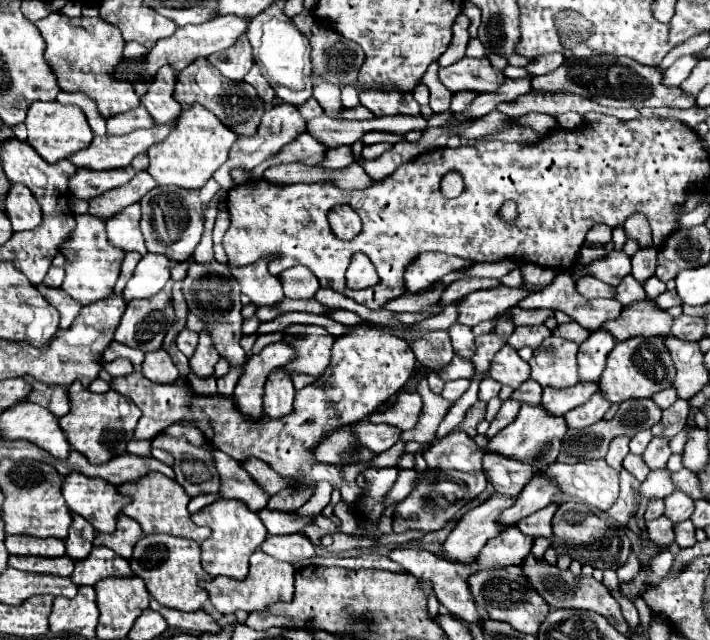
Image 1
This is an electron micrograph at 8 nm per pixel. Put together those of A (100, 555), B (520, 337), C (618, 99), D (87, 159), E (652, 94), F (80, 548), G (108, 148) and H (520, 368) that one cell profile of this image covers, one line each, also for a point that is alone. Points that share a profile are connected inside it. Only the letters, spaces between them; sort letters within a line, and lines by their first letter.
A
B
C E
D G
F
H

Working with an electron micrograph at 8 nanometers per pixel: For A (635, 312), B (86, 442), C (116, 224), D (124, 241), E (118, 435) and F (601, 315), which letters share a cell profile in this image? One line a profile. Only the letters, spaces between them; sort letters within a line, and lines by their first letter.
A
B E
C D
F

